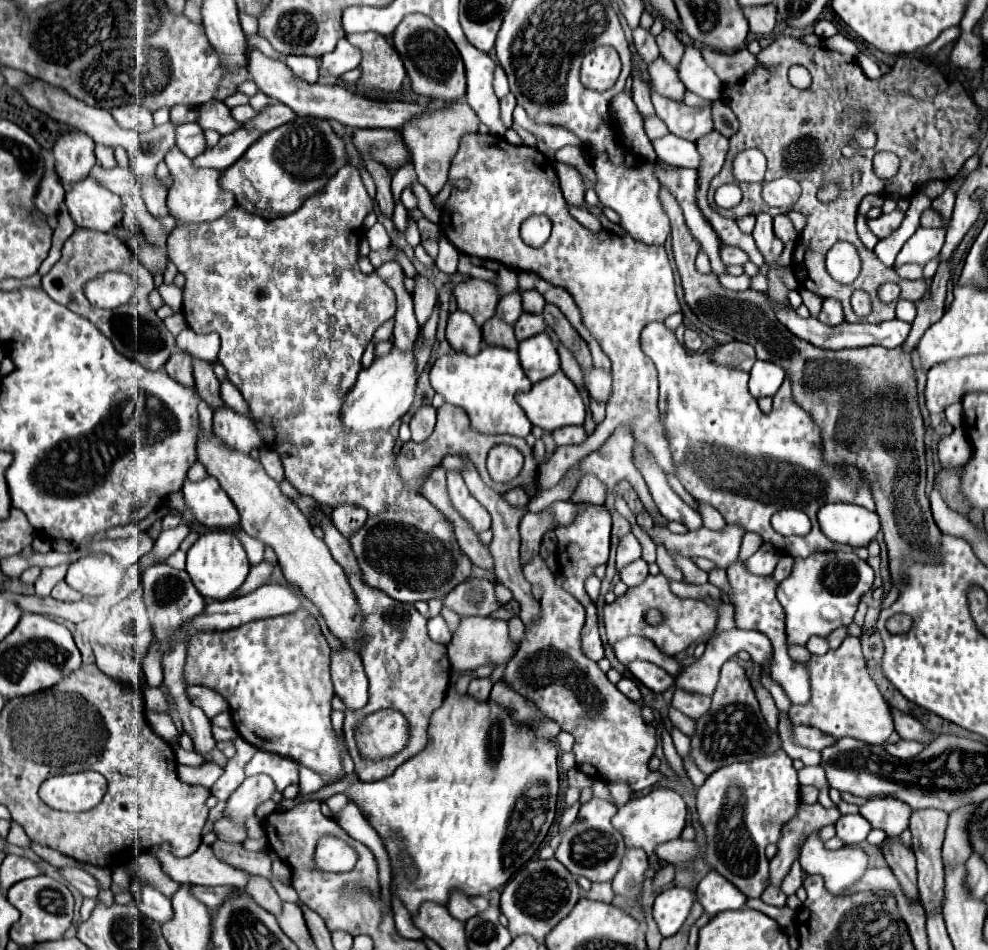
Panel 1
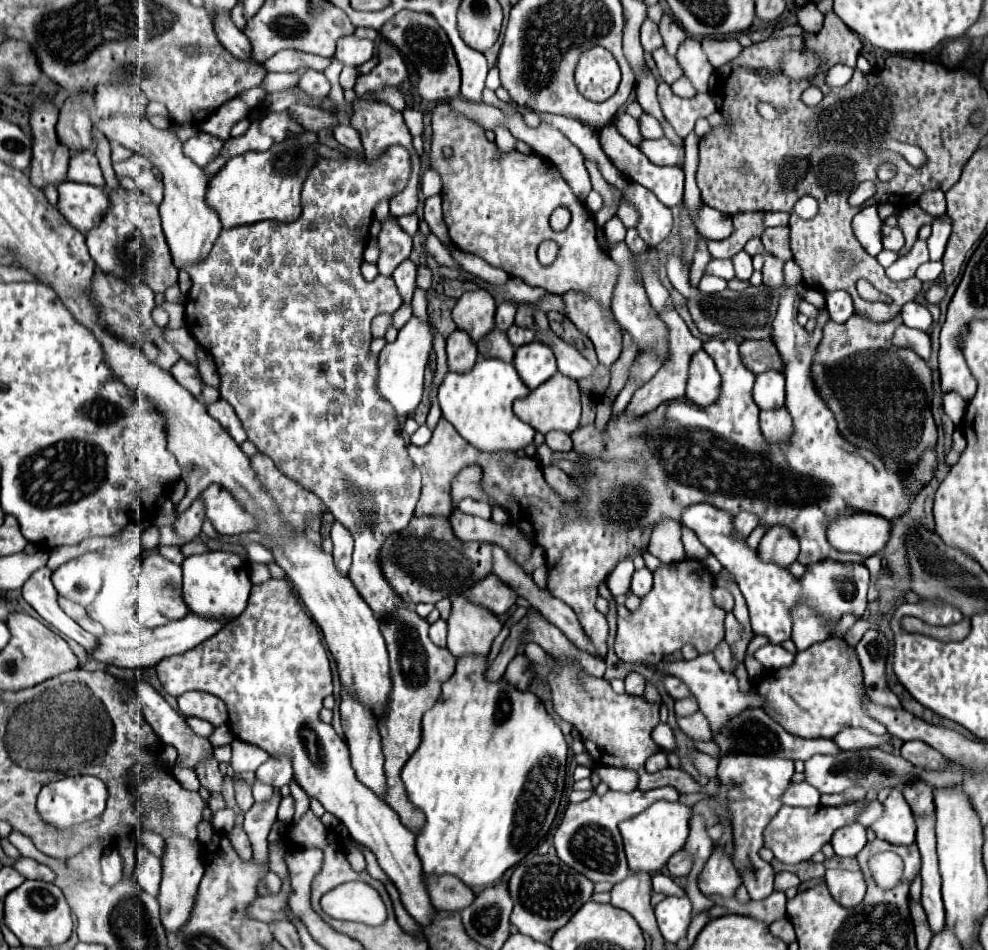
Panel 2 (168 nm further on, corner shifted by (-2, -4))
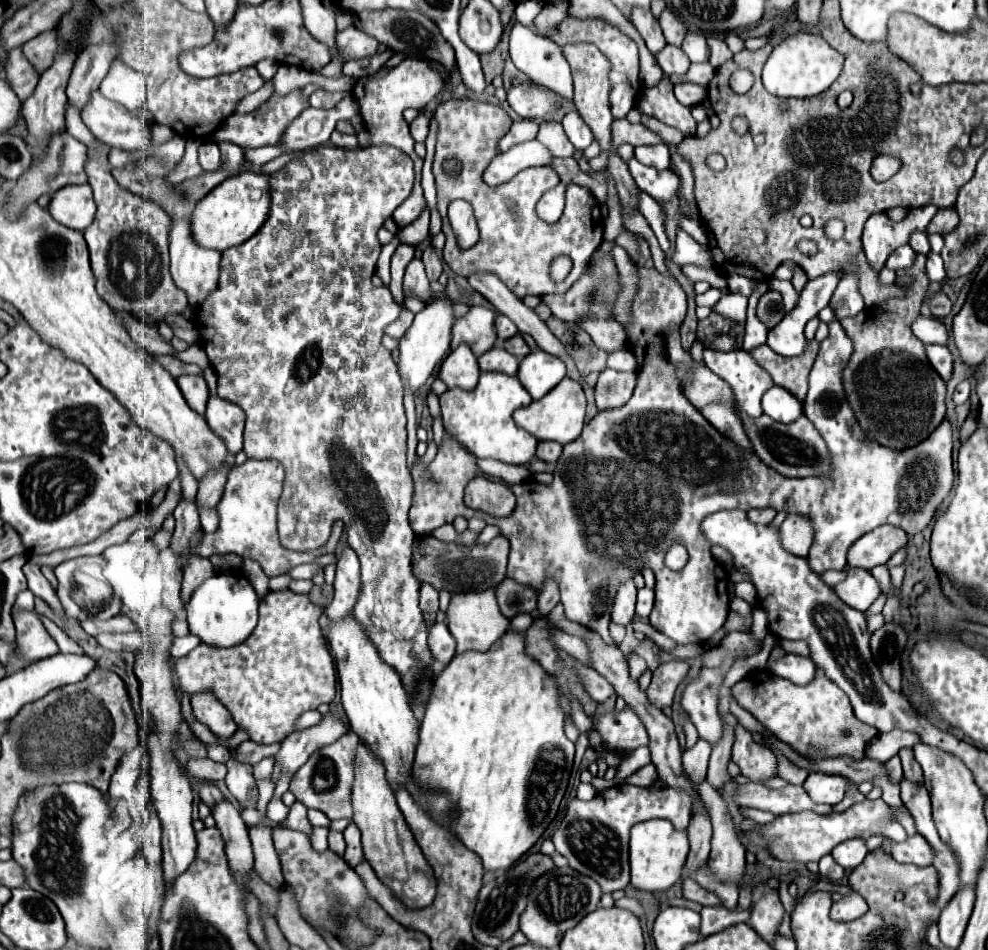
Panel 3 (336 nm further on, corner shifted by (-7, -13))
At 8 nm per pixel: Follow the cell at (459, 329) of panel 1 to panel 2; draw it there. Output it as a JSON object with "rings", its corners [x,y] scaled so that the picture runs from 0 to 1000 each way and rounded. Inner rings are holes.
{"rings":[[[462,346],[453,357],[451,357],[451,374],[453,374],[453,388],[462,393],[474,393],[484,376],[484,367],[478,361],[478,357]]]}

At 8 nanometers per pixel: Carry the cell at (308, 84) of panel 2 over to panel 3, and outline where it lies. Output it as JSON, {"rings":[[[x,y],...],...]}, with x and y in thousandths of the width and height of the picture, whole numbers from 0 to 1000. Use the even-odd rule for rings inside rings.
{"rings":[[[319,95],[313,101],[313,112],[317,112],[317,114],[335,114],[347,102],[345,99],[337,99],[337,97],[329,97],[329,95]]]}

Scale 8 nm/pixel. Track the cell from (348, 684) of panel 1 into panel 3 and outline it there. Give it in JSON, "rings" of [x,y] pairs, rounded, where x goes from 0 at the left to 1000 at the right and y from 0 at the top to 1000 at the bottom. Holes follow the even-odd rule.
{"rings":[[[363,779],[359,794],[359,823],[357,823],[357,848],[359,867],[367,878],[367,897],[384,926],[396,935],[396,939],[408,947],[412,956],[436,954],[442,943],[442,924],[436,909],[430,905],[422,891],[404,848],[400,836],[392,823],[388,802]]]}

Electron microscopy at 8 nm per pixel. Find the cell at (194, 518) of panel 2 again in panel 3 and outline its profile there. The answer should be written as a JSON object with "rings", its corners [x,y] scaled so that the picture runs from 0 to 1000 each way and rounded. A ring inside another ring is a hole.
{"rings":[[[230,491],[230,495],[226,495],[226,499],[214,499],[214,503],[205,503],[205,507],[201,507],[201,518],[199,518],[199,526],[197,526],[199,535],[214,537],[222,531],[232,495],[234,495],[234,491]]]}

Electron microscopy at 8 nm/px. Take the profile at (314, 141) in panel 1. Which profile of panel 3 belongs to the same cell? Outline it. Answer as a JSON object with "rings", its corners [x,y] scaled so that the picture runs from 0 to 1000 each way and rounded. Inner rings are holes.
{"rings":[[[248,179],[240,185],[230,187],[218,196],[207,208],[203,208],[195,223],[195,251],[210,261],[222,265],[246,257],[252,253],[272,229],[274,223],[274,194],[272,185],[256,179]]]}

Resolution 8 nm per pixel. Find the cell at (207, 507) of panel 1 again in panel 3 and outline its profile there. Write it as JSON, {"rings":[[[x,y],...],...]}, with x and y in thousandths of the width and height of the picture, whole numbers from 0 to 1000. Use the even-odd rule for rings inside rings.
{"rings":[[[250,484],[246,491],[234,493],[228,518],[224,528],[220,531],[220,541],[222,541],[222,556],[216,562],[216,581],[218,583],[240,583],[244,587],[256,587],[264,594],[266,602],[272,606],[282,606],[288,604],[293,598],[309,592],[317,592],[317,587],[325,583],[333,583],[339,579],[343,564],[347,560],[347,549],[341,547],[337,552],[335,564],[331,573],[327,573],[321,579],[313,581],[299,581],[290,579],[282,571],[280,562],[280,528],[284,522],[284,512],[286,512],[286,491],[278,484]]]}

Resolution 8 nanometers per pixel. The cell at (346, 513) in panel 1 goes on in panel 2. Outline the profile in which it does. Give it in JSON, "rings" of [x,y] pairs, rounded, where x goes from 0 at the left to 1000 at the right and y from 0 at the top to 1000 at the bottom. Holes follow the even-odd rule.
{"rings":[[[338,551],[336,555],[336,572],[338,572],[338,595],[346,605],[352,605],[354,593],[356,593],[356,580],[358,580],[358,569],[352,557],[346,551]]]}

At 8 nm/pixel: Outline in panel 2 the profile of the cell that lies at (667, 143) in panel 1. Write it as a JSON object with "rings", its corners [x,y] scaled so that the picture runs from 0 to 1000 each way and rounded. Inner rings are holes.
{"rings":[[[674,144],[658,148],[652,146],[650,153],[646,153],[646,157],[662,172],[662,174],[684,174],[686,167],[692,163],[690,157],[686,157],[684,153],[680,153]]]}

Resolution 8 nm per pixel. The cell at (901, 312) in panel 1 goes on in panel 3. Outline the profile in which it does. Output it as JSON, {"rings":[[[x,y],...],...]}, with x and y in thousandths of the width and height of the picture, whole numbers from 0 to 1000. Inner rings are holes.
{"rings":[[[930,333],[924,343],[924,352],[934,360],[934,362],[956,362],[959,360],[959,347],[948,335],[936,335]]]}

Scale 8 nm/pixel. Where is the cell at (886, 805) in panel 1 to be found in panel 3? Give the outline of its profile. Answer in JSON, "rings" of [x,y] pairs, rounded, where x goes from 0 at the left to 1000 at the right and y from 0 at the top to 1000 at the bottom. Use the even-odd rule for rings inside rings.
{"rings":[[[932,878],[920,880],[916,886],[902,886],[900,891],[902,901],[908,907],[916,909],[928,909],[928,912],[942,912],[942,891],[938,891],[938,884]]]}

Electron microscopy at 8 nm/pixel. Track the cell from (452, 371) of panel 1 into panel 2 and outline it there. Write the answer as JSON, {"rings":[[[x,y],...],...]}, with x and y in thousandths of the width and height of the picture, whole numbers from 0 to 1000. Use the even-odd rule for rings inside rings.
{"rings":[[[486,376],[476,393],[451,393],[443,409],[443,424],[447,437],[484,475],[526,475],[538,466],[543,454],[520,437],[518,424],[534,414],[534,407],[528,403],[518,382]]]}

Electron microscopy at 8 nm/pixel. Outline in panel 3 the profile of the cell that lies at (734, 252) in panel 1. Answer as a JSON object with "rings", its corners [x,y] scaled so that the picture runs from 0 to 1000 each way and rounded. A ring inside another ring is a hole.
{"rings":[[[693,229],[693,232],[689,232],[689,240],[697,246],[697,248],[701,248],[707,257],[718,257],[718,248],[716,248],[716,242],[714,242],[714,238],[712,236],[707,236],[707,234],[703,234],[703,232],[699,232],[699,229]]]}

